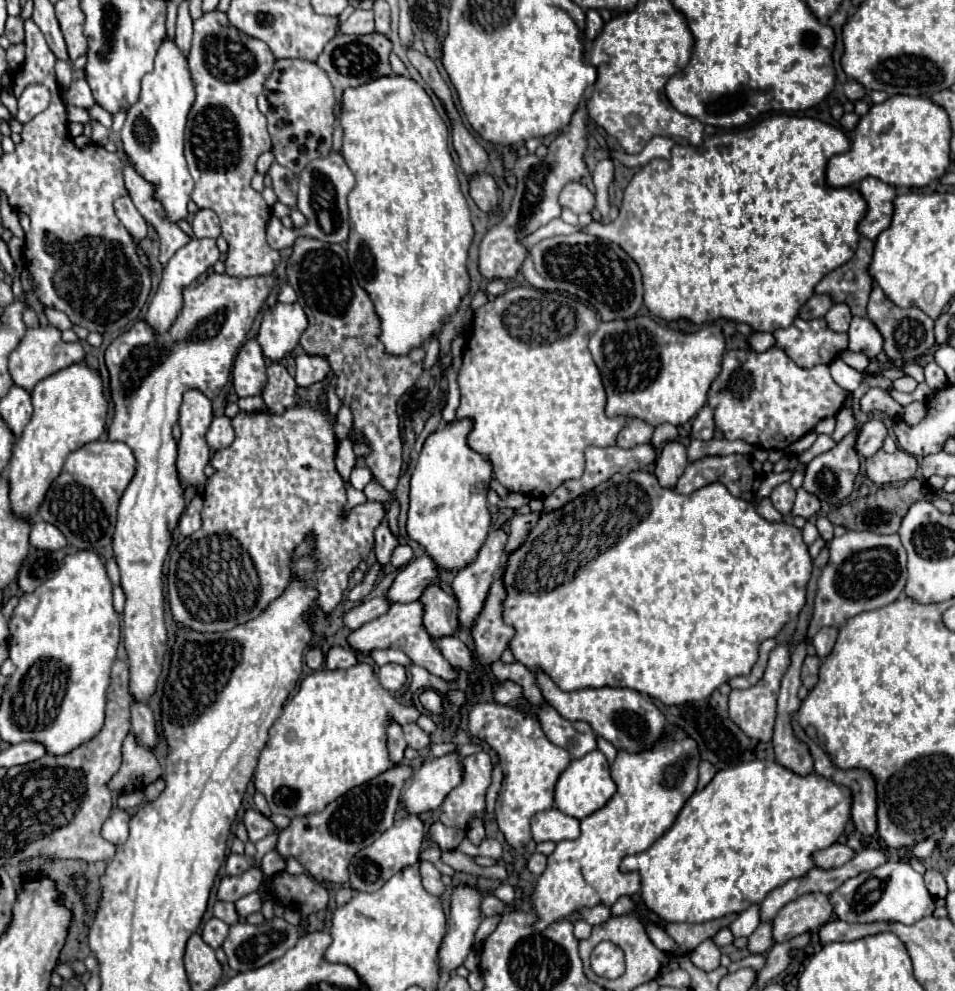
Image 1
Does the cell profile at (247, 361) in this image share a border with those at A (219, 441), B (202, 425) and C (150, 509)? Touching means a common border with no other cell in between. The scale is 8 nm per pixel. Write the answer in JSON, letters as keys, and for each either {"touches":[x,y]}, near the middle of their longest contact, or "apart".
{"A":"apart","B":"apart","C":{"touches":[235,358]}}

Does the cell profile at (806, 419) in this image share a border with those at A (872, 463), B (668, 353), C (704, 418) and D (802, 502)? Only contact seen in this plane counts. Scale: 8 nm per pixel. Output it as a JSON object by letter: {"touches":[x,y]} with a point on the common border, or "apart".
{"A":"apart","B":{"touches":[716,375]},"C":{"touches":[712,417]},"D":"apart"}

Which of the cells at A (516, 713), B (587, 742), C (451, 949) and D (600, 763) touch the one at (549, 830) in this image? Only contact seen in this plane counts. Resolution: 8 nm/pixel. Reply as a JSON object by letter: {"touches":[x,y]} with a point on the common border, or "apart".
{"A":{"touches":[532,817]},"B":"apart","C":"apart","D":{"touches":[566,814]}}

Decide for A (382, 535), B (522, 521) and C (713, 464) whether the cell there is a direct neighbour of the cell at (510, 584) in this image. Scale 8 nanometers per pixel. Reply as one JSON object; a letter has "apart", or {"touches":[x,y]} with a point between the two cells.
{"A":"apart","B":{"touches":[525,534]},"C":{"touches":[711,484]}}

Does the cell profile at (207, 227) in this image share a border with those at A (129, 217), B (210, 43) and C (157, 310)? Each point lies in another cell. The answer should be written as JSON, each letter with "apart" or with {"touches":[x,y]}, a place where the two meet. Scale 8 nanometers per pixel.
{"A":"apart","B":{"touches":[217,217]},"C":{"touches":[205,237]}}

